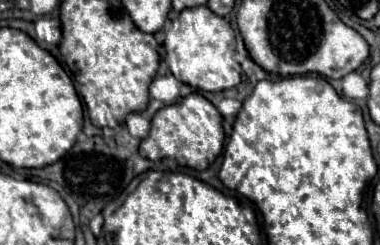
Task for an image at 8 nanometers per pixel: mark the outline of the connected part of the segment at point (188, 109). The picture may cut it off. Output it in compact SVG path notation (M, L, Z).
M191 93L179 103L163 107L155 113L151 121L151 133L141 141L139 153L151 161L157 161L161 157L175 157L181 165L203 171L215 161L215 157L223 149L225 133L221 123L223 117L215 109L215 105L199 93Z

